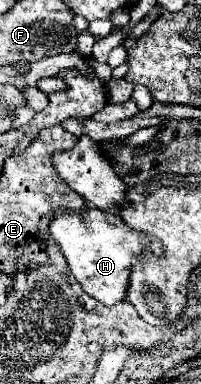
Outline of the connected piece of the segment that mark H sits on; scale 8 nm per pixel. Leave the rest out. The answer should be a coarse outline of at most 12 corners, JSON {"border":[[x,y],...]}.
{"border":[[118,212],[60,214],[50,234],[82,290],[126,298],[130,268],[162,242]]}

